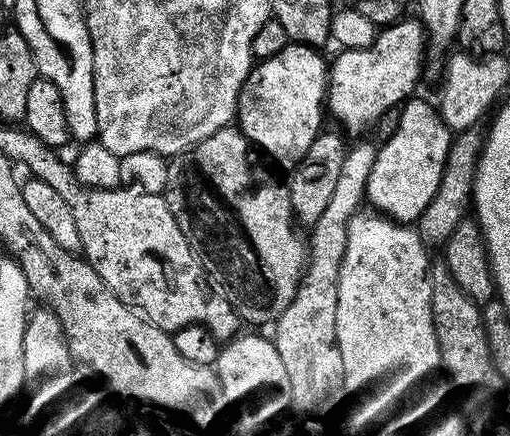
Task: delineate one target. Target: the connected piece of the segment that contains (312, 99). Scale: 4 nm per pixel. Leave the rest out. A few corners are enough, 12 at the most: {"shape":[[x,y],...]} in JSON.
{"shape":[[290,43],[257,61],[239,128],[292,170],[323,132],[330,62]]}

